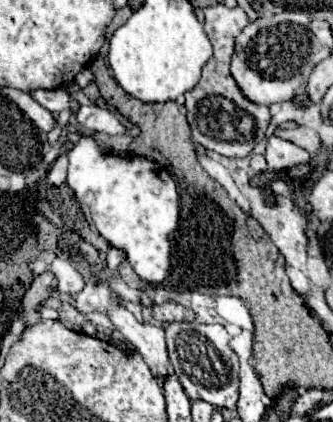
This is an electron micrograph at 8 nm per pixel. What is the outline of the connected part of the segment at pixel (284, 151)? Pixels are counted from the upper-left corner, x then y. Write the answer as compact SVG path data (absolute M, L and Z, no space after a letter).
M272 135L266 145L266 161L268 161L268 169L280 171L280 169L290 169L298 163L310 163L312 159L306 149Z

